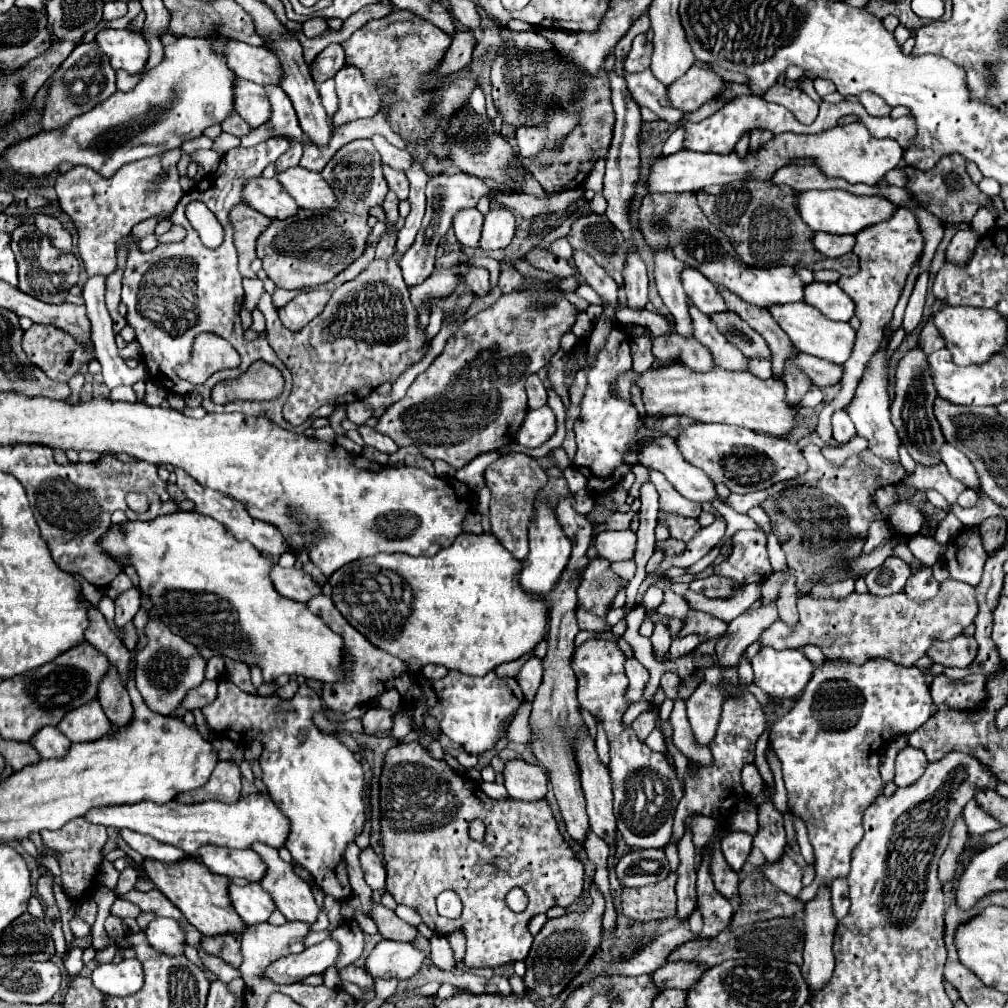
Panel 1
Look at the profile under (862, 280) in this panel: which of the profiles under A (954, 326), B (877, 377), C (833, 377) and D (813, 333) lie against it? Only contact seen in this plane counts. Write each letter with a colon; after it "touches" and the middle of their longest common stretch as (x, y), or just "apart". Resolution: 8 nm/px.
A: apart
B: touches (862, 374)
C: touches (842, 372)
D: touches (852, 347)

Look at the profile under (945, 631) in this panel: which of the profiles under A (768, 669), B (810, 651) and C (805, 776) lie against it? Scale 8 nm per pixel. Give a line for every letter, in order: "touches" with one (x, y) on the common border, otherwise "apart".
A: touches (781, 649)
B: touches (818, 647)
C: touches (869, 659)

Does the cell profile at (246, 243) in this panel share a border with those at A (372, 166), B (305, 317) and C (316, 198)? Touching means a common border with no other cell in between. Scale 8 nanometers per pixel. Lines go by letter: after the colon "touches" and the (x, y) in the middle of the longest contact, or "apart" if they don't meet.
A: touches (259, 235)
B: apart
C: apart

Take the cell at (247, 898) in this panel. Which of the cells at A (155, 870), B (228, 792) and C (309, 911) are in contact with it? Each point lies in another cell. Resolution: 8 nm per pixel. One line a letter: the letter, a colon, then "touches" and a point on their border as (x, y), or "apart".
A: touches (232, 906)
B: apart
C: touches (268, 893)

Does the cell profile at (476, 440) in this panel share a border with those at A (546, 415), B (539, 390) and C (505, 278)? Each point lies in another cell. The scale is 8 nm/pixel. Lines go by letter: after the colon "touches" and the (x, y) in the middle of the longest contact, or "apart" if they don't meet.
A: touches (519, 429)
B: touches (526, 379)
C: touches (515, 290)

